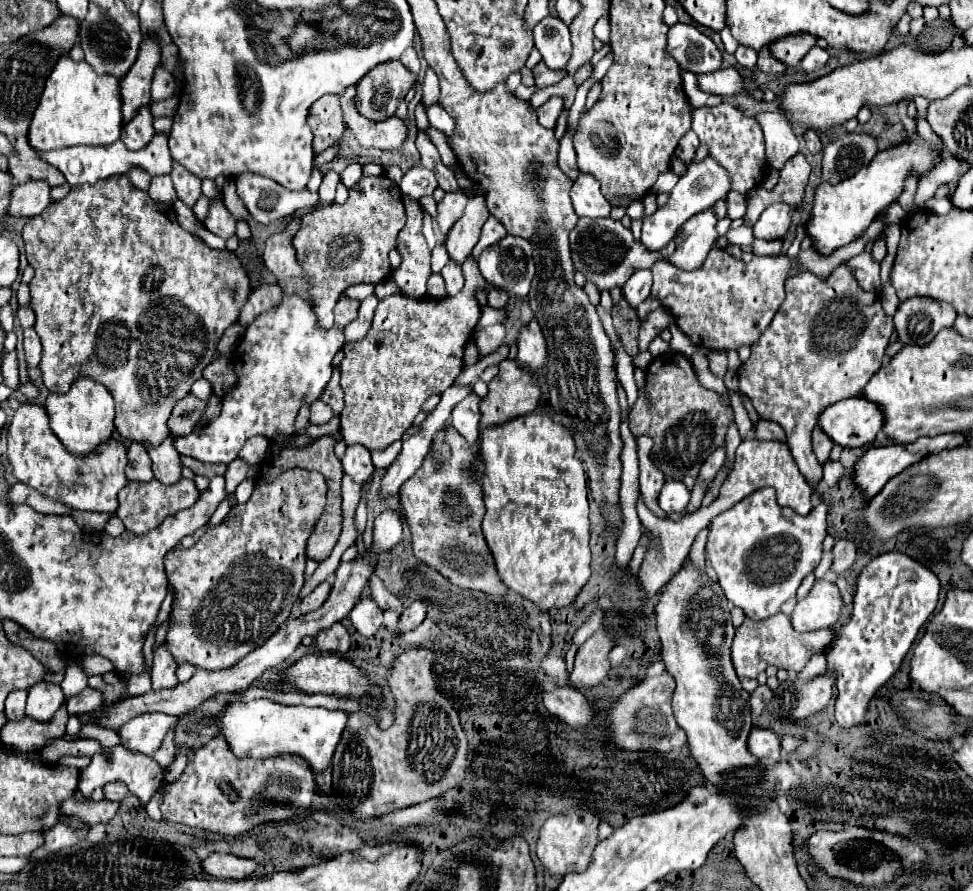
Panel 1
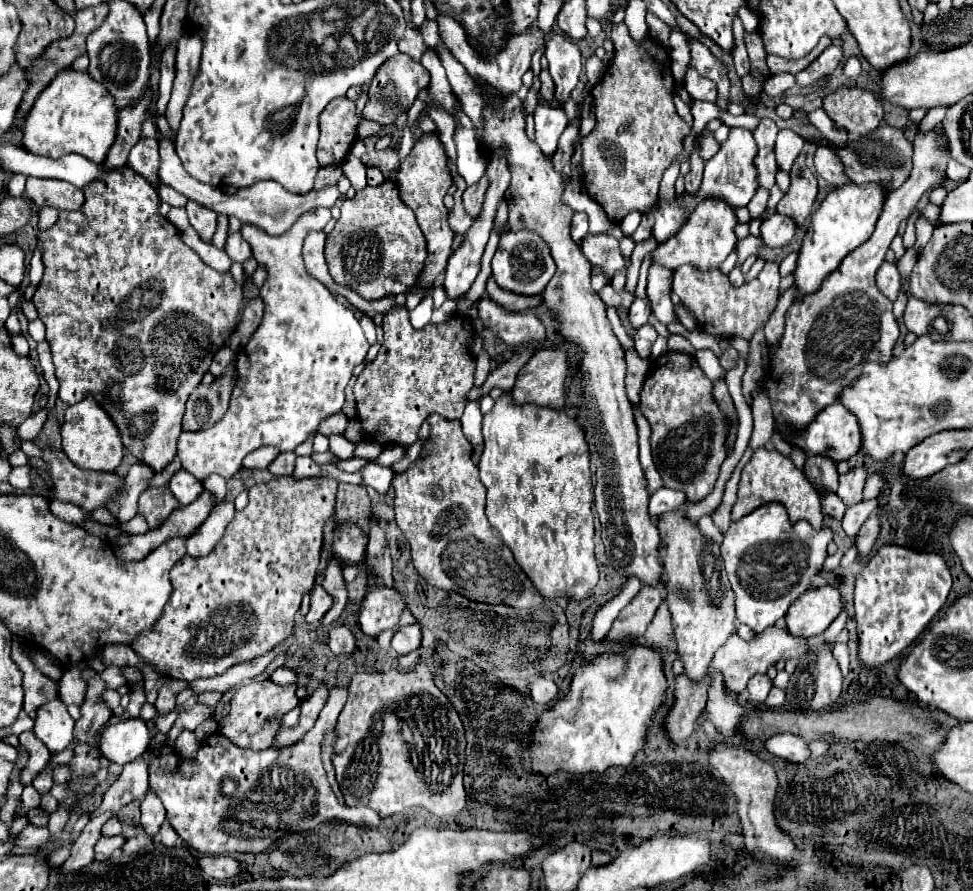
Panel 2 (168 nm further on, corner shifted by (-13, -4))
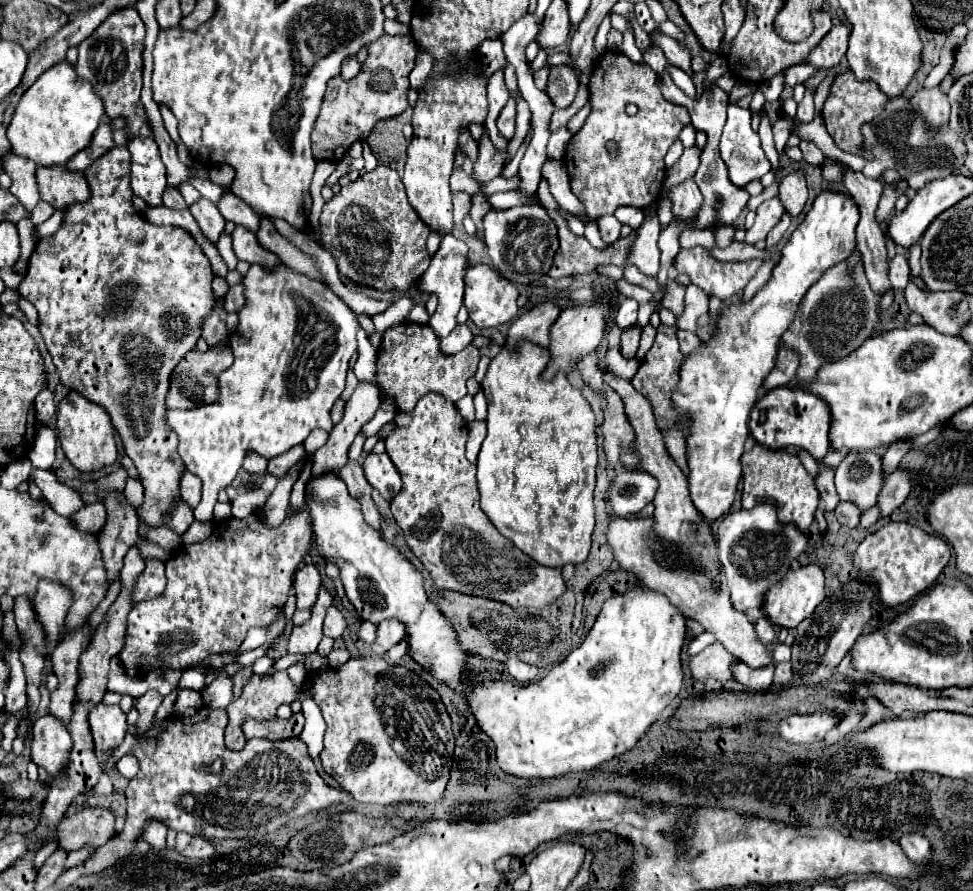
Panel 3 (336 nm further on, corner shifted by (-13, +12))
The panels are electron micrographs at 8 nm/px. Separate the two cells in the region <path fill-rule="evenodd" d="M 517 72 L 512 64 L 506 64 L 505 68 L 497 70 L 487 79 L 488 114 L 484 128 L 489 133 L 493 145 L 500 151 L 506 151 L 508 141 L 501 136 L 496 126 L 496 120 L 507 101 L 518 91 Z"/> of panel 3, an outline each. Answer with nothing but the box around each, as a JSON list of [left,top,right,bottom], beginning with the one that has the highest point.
[[504,64,518,96],[484,68,512,151]]

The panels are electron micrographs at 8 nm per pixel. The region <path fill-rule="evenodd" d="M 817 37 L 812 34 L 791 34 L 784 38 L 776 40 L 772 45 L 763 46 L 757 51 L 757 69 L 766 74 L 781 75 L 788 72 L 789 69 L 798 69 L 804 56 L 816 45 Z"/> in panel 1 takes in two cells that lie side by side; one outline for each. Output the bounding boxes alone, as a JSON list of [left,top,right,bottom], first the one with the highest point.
[[769,34,817,69],[757,46,788,75]]

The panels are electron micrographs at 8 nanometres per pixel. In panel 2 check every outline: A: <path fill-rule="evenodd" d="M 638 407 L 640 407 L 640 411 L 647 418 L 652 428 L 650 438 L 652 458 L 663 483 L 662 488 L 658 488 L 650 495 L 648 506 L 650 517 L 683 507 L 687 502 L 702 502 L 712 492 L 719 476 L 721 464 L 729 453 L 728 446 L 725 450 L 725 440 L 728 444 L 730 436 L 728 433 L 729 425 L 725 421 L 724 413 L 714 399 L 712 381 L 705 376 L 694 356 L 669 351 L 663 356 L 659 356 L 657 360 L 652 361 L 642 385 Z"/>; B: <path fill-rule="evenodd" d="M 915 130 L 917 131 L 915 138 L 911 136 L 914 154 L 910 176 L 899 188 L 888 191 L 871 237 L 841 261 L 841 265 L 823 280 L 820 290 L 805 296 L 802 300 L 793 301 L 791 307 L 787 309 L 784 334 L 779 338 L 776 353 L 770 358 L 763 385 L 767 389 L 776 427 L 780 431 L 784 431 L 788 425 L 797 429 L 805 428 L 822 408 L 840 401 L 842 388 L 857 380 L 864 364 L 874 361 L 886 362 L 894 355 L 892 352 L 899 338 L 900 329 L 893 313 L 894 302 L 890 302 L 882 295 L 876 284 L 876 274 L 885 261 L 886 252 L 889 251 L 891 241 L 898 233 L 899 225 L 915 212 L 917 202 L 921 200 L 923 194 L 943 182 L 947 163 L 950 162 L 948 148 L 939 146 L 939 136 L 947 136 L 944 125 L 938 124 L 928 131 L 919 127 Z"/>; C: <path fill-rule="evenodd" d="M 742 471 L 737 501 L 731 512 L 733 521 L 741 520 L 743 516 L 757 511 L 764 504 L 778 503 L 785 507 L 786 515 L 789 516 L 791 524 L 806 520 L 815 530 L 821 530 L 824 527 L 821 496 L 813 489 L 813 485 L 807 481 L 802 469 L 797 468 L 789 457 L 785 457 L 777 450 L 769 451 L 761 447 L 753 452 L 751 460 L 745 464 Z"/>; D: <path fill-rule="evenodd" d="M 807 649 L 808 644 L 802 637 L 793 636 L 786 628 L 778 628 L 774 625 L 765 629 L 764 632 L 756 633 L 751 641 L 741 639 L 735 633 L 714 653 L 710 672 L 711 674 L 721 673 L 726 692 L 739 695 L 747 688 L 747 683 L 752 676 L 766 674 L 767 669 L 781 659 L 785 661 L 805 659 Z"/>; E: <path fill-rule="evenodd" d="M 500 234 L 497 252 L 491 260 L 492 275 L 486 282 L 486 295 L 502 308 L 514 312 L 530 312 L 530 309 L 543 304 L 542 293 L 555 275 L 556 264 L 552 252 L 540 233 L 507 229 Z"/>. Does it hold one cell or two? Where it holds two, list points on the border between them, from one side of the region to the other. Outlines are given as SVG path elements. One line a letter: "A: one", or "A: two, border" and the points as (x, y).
A: two, border (663, 486), (679, 490), (687, 501)
B: one
C: one
D: one
E: two, border (492, 274), (494, 281), (504, 289), (525, 295), (541, 295)

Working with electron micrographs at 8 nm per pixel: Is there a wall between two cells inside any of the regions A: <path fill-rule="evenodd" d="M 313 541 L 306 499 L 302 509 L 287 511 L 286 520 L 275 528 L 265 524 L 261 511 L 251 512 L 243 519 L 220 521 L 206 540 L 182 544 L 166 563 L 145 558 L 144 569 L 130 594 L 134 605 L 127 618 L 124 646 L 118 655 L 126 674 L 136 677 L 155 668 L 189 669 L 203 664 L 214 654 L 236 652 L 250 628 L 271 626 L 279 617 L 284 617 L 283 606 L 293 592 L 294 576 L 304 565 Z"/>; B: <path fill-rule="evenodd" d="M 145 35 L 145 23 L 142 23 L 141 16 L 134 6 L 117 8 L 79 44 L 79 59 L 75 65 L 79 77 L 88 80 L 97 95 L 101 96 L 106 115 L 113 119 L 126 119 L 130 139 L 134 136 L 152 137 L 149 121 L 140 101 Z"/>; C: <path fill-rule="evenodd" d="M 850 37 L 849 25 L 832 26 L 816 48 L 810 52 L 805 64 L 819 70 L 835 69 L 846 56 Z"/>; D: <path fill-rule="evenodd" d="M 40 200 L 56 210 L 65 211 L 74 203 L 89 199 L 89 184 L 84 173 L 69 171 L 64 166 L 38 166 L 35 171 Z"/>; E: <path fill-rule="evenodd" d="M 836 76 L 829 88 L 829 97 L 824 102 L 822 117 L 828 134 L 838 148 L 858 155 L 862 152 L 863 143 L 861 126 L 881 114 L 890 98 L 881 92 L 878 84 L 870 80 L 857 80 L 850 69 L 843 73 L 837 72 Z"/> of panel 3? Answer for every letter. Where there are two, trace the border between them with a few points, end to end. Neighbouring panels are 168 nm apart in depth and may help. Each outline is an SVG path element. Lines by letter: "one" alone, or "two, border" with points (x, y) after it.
A: two, border (165, 563), (166, 582), (164, 590), (156, 597), (134, 603)
B: one
C: one
D: one
E: one

